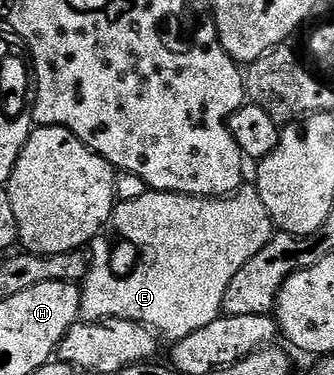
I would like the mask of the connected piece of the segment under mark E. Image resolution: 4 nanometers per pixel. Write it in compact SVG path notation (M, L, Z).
M244 185L232 195L221 199L203 199L199 195L178 195L172 191L148 190L137 201L116 202L110 226L139 254L139 264L124 279L118 279L111 268L111 251L107 247L92 246L89 251L87 277L81 284L83 300L80 316L88 323L102 323L104 319L128 319L150 327L168 340L189 337L197 329L205 329L223 315L225 289L245 265L261 249L265 249L273 234L269 209L265 209L254 186Z

